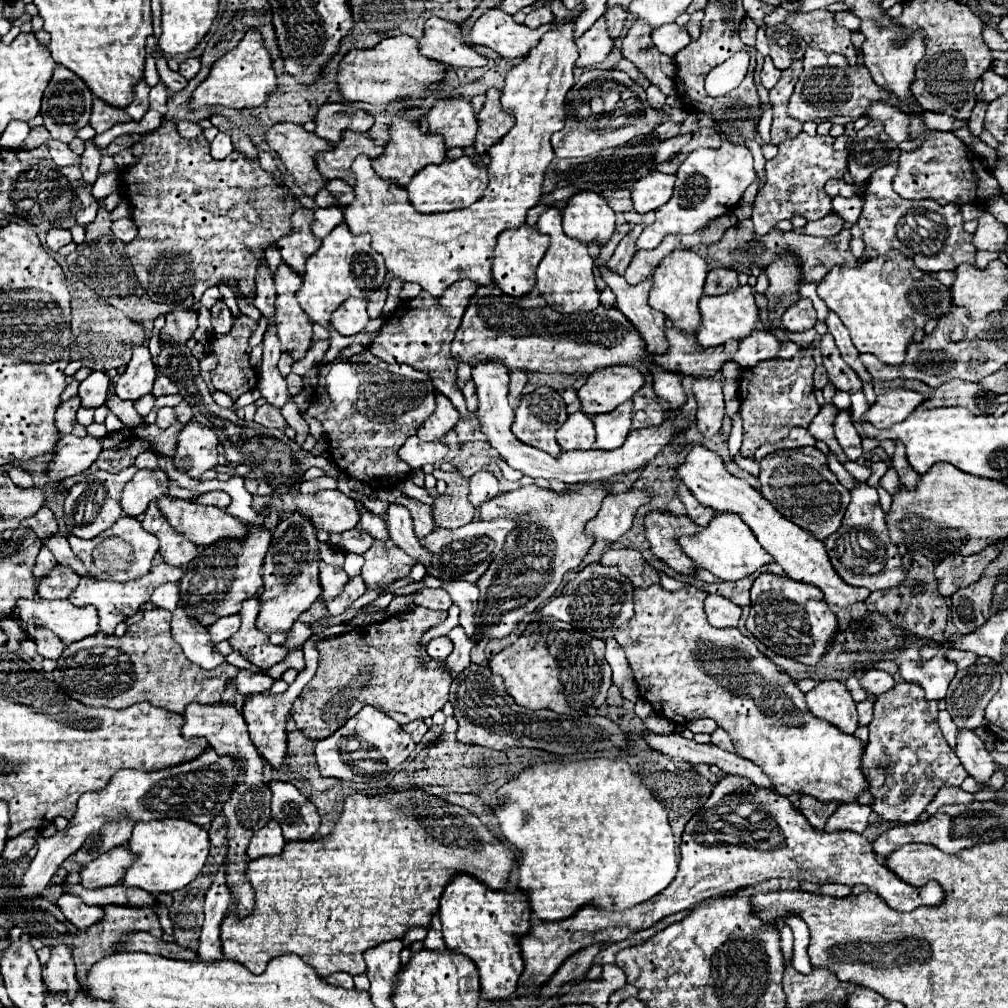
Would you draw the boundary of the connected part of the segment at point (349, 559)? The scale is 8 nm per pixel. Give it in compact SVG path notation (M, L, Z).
M346 554L346 562L344 562L344 570L348 576L354 576L354 574L360 574L360 568L362 568L362 556L360 554Z

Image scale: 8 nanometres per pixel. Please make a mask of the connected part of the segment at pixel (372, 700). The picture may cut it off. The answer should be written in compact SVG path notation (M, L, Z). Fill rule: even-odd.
M414 606L398 616L368 624L362 632L346 632L320 640L316 644L320 654L318 670L290 712L296 726L308 738L320 740L336 732L366 704L382 710L398 724L432 716L448 702L452 676L442 666L428 670L420 664L420 658L426 660L426 654L418 652L418 640L424 630L444 622L447 616L447 611Z

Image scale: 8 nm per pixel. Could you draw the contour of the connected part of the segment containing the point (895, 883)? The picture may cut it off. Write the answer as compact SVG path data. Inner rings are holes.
M726 774L714 786L702 810L686 824L680 858L680 870L670 886L644 904L624 912L586 904L570 918L536 924L526 936L520 936L524 972L518 980L516 996L534 994L534 988L544 986L568 956L590 944L612 944L624 940L630 934L656 924L664 916L688 910L690 906L724 892L756 886L768 878L792 878L818 884L838 882L846 886L864 884L868 890L880 894L888 906L900 912L910 912L918 906L938 906L944 902L944 890L938 882L930 880L930 884L916 888L898 878L886 864L876 862L878 858L866 836L846 830L814 830L786 796L780 796L770 788L758 788L744 776Z

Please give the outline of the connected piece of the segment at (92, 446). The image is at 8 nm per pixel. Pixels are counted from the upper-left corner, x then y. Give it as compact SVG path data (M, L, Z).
M64 434L54 448L54 460L50 462L50 478L62 480L84 472L102 452L102 438Z

